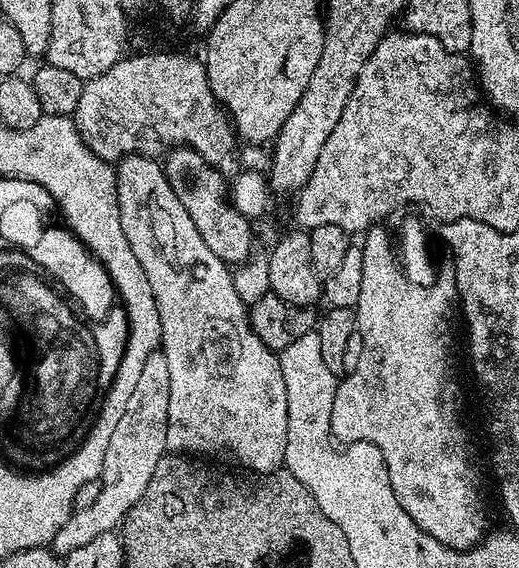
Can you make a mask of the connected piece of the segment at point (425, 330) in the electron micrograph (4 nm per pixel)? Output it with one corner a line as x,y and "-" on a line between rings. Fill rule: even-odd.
374,224
364,231
365,243
359,246
363,260
363,281
360,282
359,298
355,307
357,315
356,337
361,338
361,351
357,354
357,363
352,363
351,369
338,381
337,391
333,397
331,408
330,431
338,443
346,442
370,442
383,452
383,464
387,464
387,476
391,480
391,488
407,516
415,520
415,524
424,534
431,535
435,540
442,542
444,546
450,546
453,550
467,550
470,546
478,545
487,533
485,527
485,506
481,503
481,490
477,487
477,470
469,459
469,434
461,423
461,406
457,403
457,382
453,379
453,326
449,323
449,317
455,314
455,299
457,298
457,281
455,280
455,268
447,262
441,272
440,281
431,288
421,288
418,285
410,285
405,277
395,269
393,257
391,257
391,244
393,239
384,225

